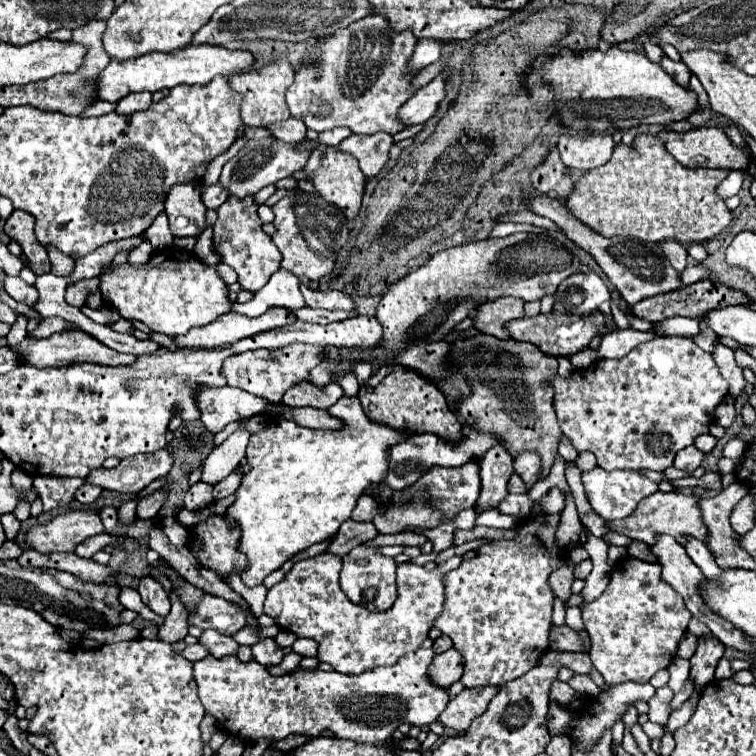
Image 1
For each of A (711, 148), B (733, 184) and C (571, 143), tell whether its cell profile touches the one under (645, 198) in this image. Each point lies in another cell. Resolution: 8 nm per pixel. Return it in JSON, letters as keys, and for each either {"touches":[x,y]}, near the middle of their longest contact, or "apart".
{"A":{"touches":[683,164]},"B":{"touches":[717,187]},"C":{"touches":[602,164]}}

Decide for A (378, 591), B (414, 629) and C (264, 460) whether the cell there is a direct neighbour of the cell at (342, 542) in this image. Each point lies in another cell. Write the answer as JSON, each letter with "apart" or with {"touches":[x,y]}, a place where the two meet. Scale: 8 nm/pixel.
{"A":{"touches":[351,549]},"B":{"touches":[334,554]},"C":{"touches":[341,525]}}

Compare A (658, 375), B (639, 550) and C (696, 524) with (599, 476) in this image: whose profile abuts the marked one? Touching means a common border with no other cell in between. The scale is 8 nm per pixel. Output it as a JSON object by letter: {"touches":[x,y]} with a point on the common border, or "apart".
{"A":{"touches":[616,469]},"B":"apart","C":{"touches":[634,510]}}

